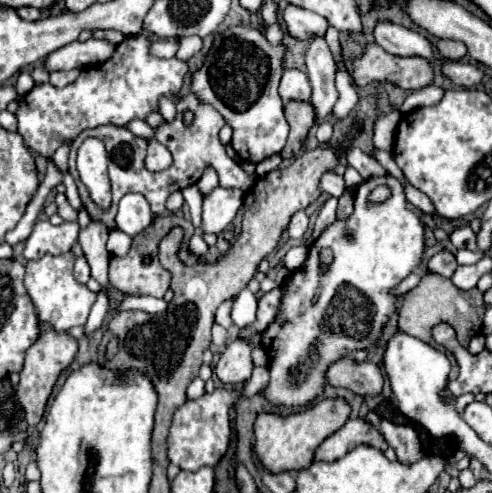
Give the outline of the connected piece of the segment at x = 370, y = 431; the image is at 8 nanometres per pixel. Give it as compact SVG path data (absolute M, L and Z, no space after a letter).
M354 418L318 446L318 450L314 452L314 462L334 462L360 444L368 444L382 452L386 452L388 448L384 436L380 436L378 430L374 430L368 422Z

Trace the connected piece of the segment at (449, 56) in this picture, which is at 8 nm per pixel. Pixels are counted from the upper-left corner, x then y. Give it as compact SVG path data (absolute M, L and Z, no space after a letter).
M440 39L436 45L436 49L444 60L450 60L450 62L458 62L466 56L466 48L464 44L456 42L456 40Z

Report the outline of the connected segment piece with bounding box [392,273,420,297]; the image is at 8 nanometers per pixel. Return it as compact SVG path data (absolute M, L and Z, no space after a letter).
M414 273L410 274L408 277L406 277L394 290L392 290L392 293L399 297L401 295L404 295L411 289L417 286L417 284L420 281L420 277Z

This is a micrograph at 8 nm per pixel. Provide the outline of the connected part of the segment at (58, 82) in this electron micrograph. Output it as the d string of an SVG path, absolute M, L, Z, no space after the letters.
M56 70L56 72L50 72L50 84L56 86L56 88L62 88L62 86L68 86L70 82L76 80L76 76L80 74L80 70L68 70L68 72L62 72L62 70Z

